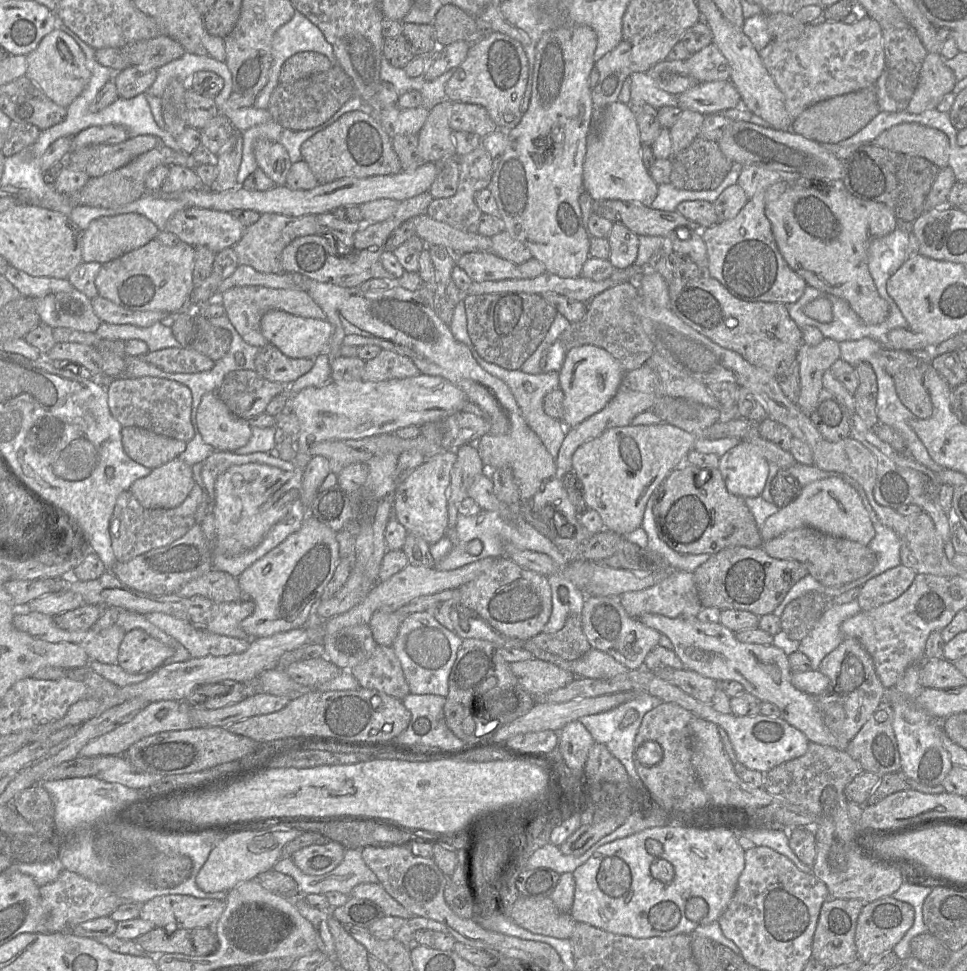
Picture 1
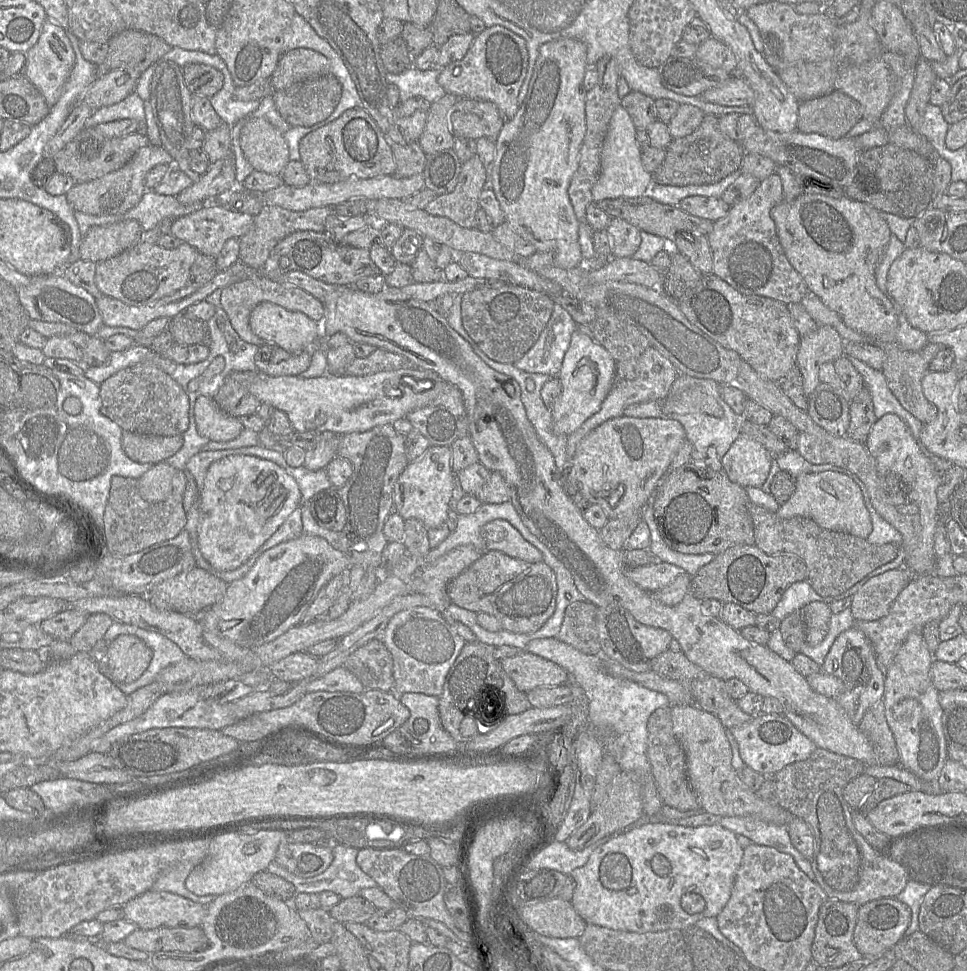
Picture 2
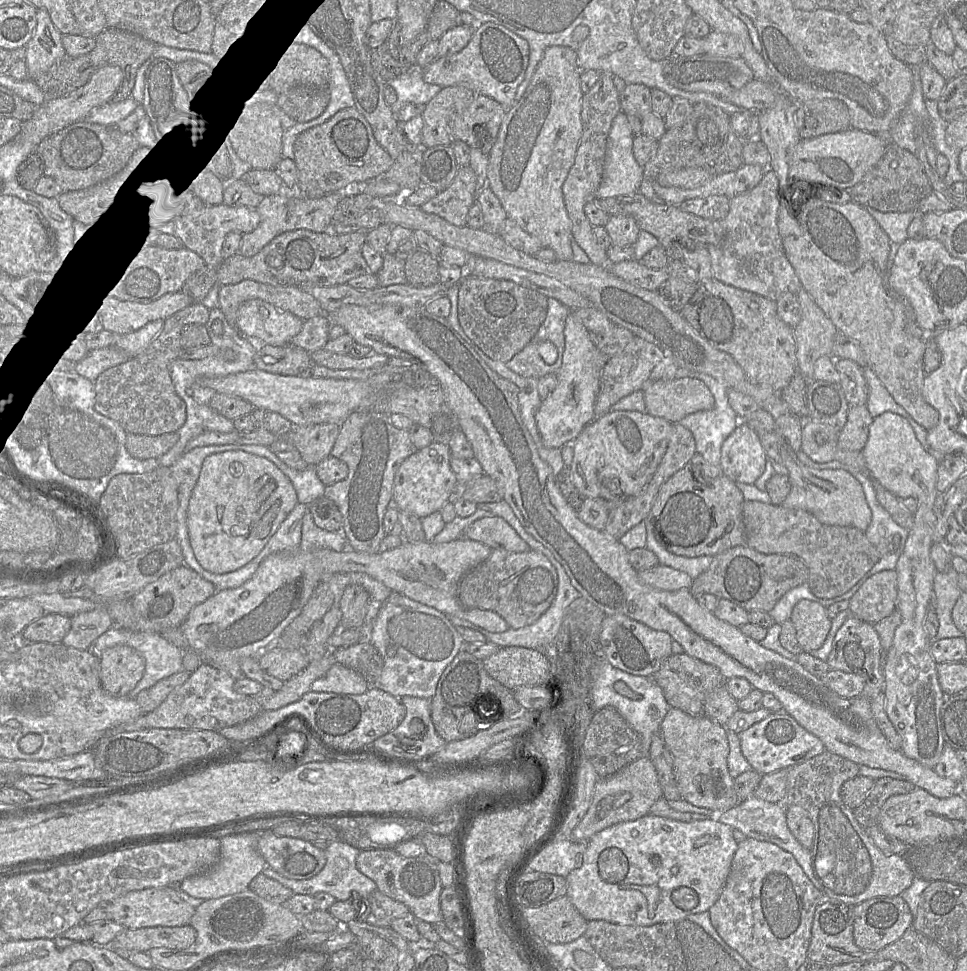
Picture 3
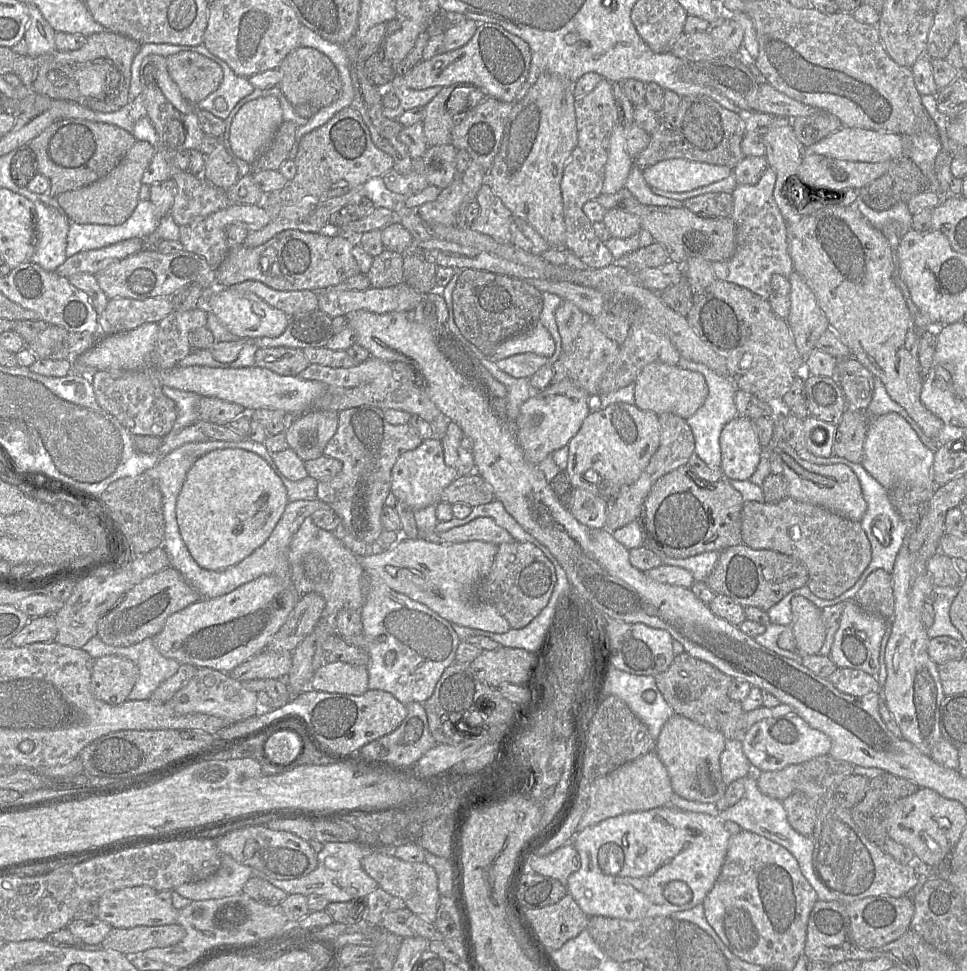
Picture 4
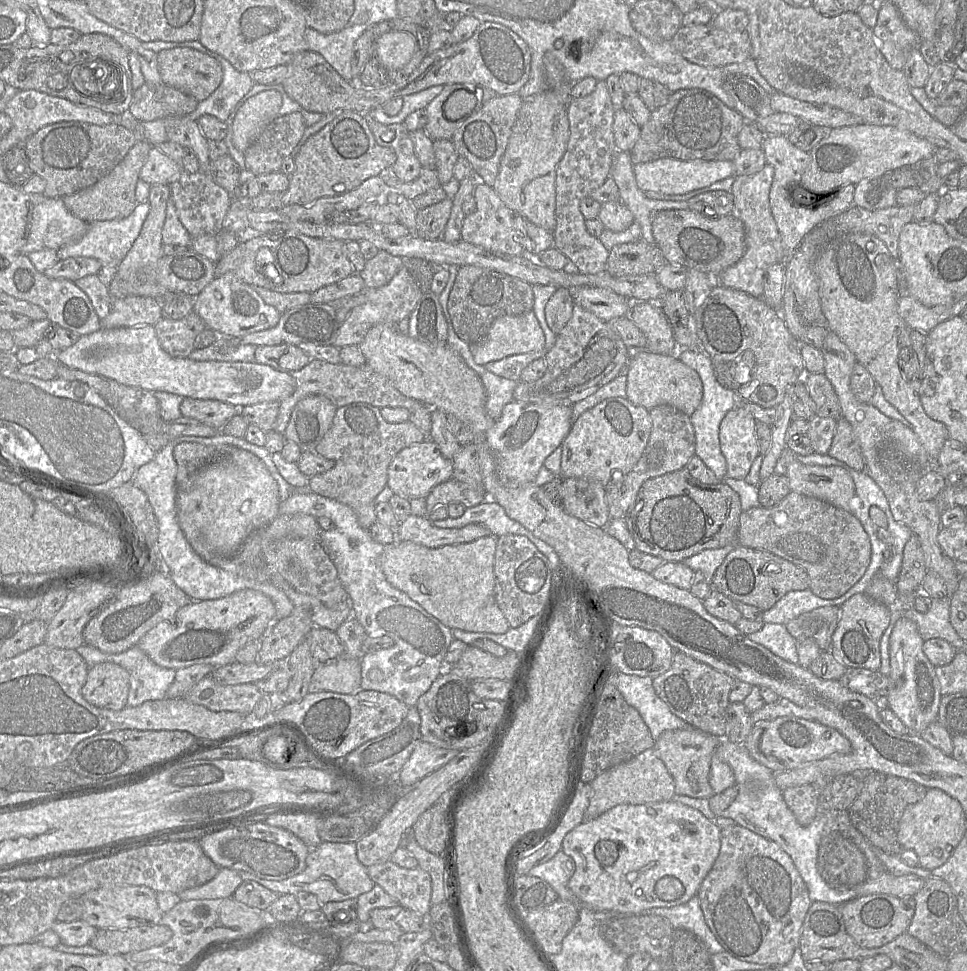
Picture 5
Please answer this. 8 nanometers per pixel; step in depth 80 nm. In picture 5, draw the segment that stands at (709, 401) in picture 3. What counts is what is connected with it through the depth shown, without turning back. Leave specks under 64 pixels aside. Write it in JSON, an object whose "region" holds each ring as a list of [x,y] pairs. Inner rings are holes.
{"region":[[[630,350],[626,367],[626,398],[635,406],[648,411],[661,405],[669,405],[691,416],[703,397],[702,381],[696,371],[683,364],[677,355],[665,356],[646,350]]]}

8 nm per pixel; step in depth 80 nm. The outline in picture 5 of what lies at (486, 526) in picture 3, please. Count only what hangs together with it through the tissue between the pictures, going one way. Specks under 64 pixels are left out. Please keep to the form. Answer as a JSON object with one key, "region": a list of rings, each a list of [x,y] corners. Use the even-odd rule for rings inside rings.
{"region":[[[410,514],[395,528],[396,541],[409,541],[429,548],[439,548],[473,542],[491,536],[491,531],[482,524],[469,524],[463,528],[438,528],[427,517]]]}

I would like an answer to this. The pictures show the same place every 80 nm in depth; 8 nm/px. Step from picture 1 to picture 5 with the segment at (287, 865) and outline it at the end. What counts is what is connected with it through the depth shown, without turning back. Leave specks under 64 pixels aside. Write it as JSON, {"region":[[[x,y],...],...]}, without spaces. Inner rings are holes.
{"region":[[[322,842],[315,851],[307,855],[306,868],[302,873],[280,881],[264,880],[250,873],[237,872],[243,881],[255,881],[279,895],[296,896],[299,892],[312,893],[321,904],[357,899],[371,891],[375,885],[367,874],[367,868],[357,858],[356,843]]]}

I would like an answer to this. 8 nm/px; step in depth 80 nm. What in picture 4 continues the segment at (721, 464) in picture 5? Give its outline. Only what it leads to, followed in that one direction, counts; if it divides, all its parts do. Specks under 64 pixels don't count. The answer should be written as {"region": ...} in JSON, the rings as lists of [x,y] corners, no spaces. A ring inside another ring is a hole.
{"region":[[[680,357],[678,361],[680,368],[698,372],[701,374],[708,386],[708,396],[704,404],[697,410],[697,412],[690,418],[686,419],[690,427],[694,440],[695,451],[694,453],[703,460],[706,465],[713,471],[722,470],[721,467],[721,450],[720,450],[720,434],[724,426],[738,416],[738,411],[735,405],[735,392],[736,387],[727,376],[721,376],[705,366],[704,364],[693,362]]]}

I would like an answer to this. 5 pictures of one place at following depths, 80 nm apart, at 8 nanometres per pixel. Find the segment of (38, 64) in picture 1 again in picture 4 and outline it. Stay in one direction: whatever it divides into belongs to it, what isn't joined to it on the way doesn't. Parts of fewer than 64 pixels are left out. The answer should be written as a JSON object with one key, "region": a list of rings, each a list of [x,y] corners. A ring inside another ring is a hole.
{"region":[[[26,4],[30,20],[25,32],[24,39],[28,45],[28,55],[37,57],[56,49],[55,30],[43,17],[38,7]]]}

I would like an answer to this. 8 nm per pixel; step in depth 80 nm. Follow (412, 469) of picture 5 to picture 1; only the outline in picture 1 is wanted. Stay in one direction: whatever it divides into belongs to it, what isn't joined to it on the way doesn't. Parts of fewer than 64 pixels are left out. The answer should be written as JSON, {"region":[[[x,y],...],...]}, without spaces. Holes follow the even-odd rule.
{"region":[[[446,450],[426,459],[396,489],[394,516],[408,533],[420,536],[429,544],[438,542],[448,529],[448,500],[451,484],[451,470],[457,455]]]}

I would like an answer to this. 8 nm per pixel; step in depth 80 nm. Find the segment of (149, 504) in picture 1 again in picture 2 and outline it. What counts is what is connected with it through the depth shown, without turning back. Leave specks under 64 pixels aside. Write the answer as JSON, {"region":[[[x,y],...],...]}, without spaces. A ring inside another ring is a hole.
{"region":[[[165,461],[153,467],[137,479],[138,492],[147,502],[166,500],[172,492],[172,479],[177,470]]]}

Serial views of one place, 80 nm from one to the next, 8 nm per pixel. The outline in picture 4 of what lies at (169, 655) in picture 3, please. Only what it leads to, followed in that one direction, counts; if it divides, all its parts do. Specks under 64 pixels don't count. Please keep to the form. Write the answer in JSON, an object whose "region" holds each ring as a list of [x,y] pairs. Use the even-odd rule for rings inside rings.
{"region":[[[95,635],[81,649],[94,659],[116,655],[127,658],[138,666],[139,677],[128,696],[129,700],[150,699],[158,686],[173,676],[181,665],[174,659],[164,657],[152,638],[129,646],[112,646],[105,644]]]}

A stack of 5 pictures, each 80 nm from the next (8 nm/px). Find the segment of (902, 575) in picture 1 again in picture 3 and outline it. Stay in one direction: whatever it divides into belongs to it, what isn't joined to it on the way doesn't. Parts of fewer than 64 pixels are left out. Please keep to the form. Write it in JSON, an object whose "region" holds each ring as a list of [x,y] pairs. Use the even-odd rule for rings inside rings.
{"region":[[[883,570],[870,577],[849,600],[849,610],[856,618],[875,624],[896,609],[897,573]]]}

